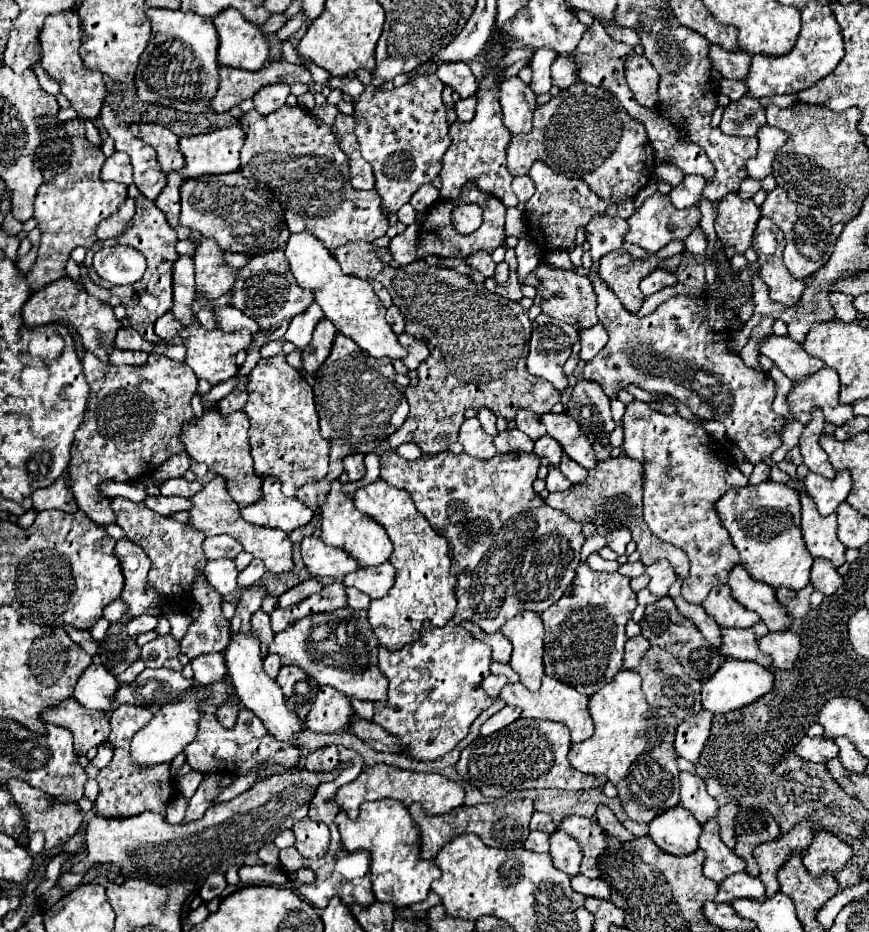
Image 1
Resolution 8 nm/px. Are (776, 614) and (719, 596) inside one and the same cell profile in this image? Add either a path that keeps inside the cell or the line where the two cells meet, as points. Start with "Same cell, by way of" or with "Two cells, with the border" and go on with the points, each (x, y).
Two cells, with the border (728, 584), (734, 599), (739, 601), (746, 609), (757, 613), (761, 620)

